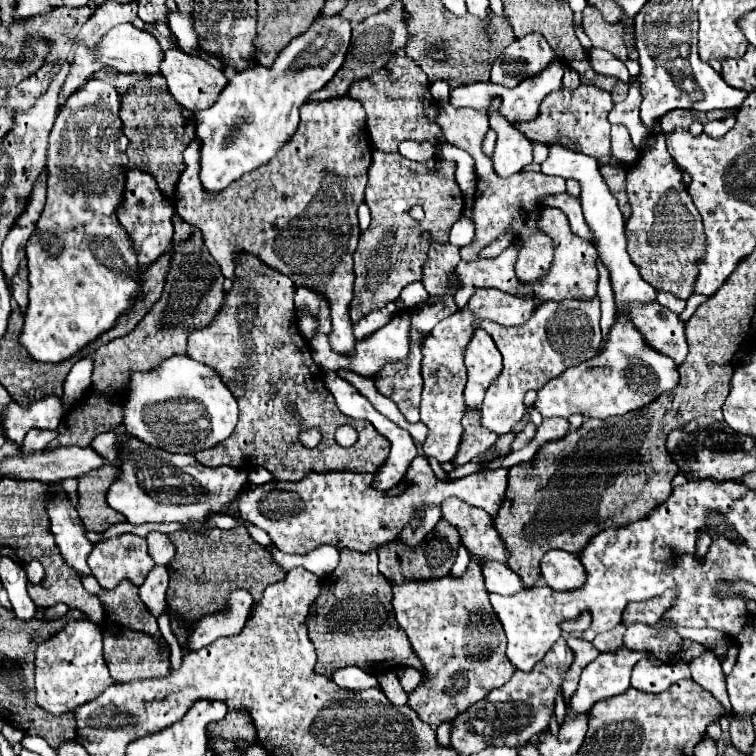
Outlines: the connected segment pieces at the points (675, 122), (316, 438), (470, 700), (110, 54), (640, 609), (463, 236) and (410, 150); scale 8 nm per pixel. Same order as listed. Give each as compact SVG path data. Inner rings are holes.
M672 110L666 116L662 116L660 120L660 128L662 134L672 132L674 128L688 128L692 122L710 122L710 120L722 120L726 116L736 114L736 110L732 112L724 112L724 110L712 110L712 112L694 112L694 110Z
M308 428L308 430L300 432L300 442L302 442L306 448L314 448L314 446L318 446L320 440L322 440L320 434L322 434L322 432L320 432L318 428Z
M470 560L460 578L448 574L442 580L392 584L392 594L396 620L426 666L426 682L408 696L408 706L418 712L422 722L432 728L452 722L470 704L476 704L482 696L510 680L516 668L506 658L506 634L498 616L494 616L476 560Z
M120 24L116 28L112 28L98 44L96 48L88 48L84 44L78 44L76 52L74 52L74 62L70 66L70 74L66 78L66 82L62 84L62 90L60 90L60 96L62 96L62 104L58 106L64 106L64 100L74 94L82 84L84 80L88 80L92 74L96 74L98 70L102 68L114 68L118 72L140 72L140 74L158 74L158 66L162 62L162 50L156 42L156 38L144 30L138 30L134 28L132 24Z
M674 588L666 590L662 596L646 600L646 602L632 602L626 606L624 616L622 616L622 624L634 624L634 622L642 622L642 624L656 624L662 614L666 610L670 610L674 606L674 596L678 592L674 592Z
M462 216L452 228L450 228L450 244L454 246L466 246L474 238L474 224L466 216Z
M402 142L398 152L404 156L404 158L410 158L410 160L430 160L430 156L434 156L434 146L422 142Z

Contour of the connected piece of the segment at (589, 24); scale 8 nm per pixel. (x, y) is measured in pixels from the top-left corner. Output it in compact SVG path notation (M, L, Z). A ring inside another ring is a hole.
M586 6L586 10L582 14L584 14L584 20L582 20L584 30L586 30L588 38L592 40L594 48L608 50L614 58L626 62L628 60L628 50L622 44L624 26L620 22L618 24L608 24L602 18L602 14L592 6Z

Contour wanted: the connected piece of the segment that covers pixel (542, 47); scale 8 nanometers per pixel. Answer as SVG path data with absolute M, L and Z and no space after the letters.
M526 34L524 38L514 40L502 56L494 60L490 82L514 88L528 76L544 70L552 58L556 58L556 54L540 34Z

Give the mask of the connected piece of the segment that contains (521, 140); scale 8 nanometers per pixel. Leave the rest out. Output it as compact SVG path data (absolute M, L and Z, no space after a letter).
M492 100L488 108L490 128L498 132L492 164L498 176L512 176L532 164L532 144L522 134L516 134L516 128L502 114L498 114L498 108L500 100Z

